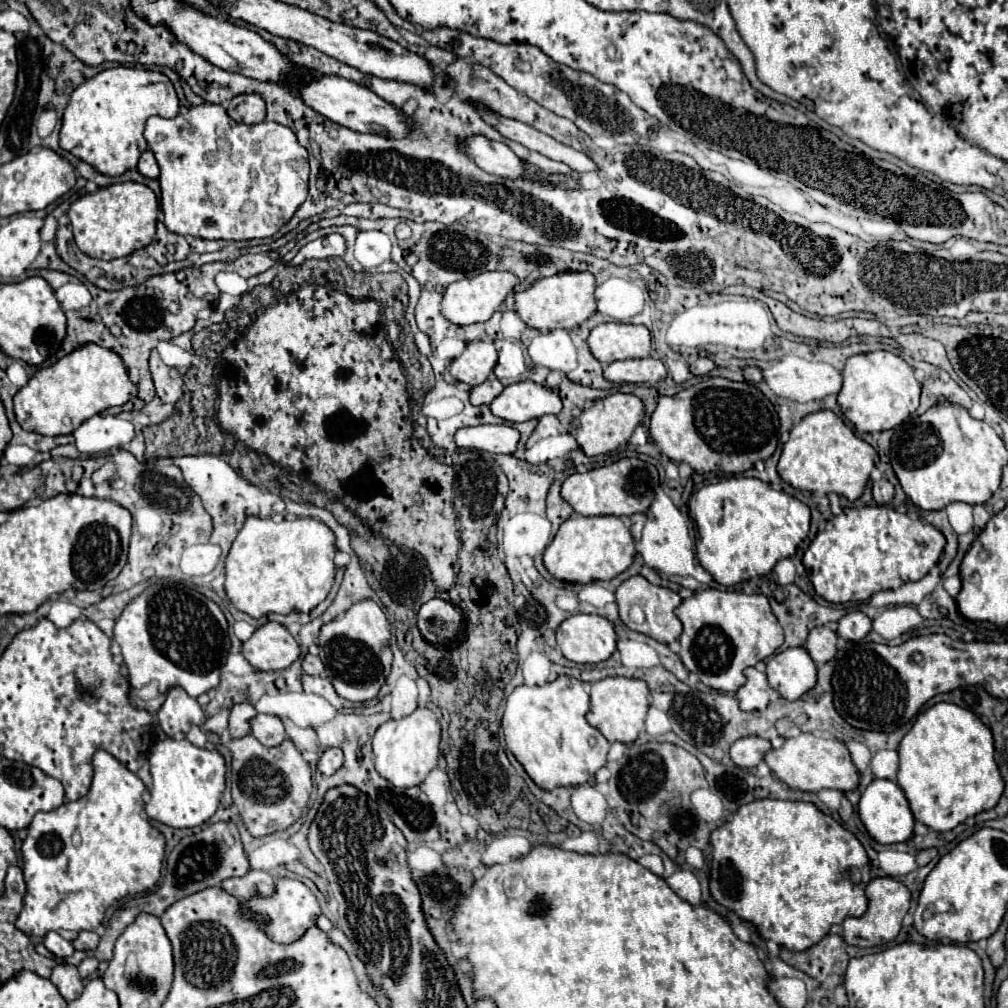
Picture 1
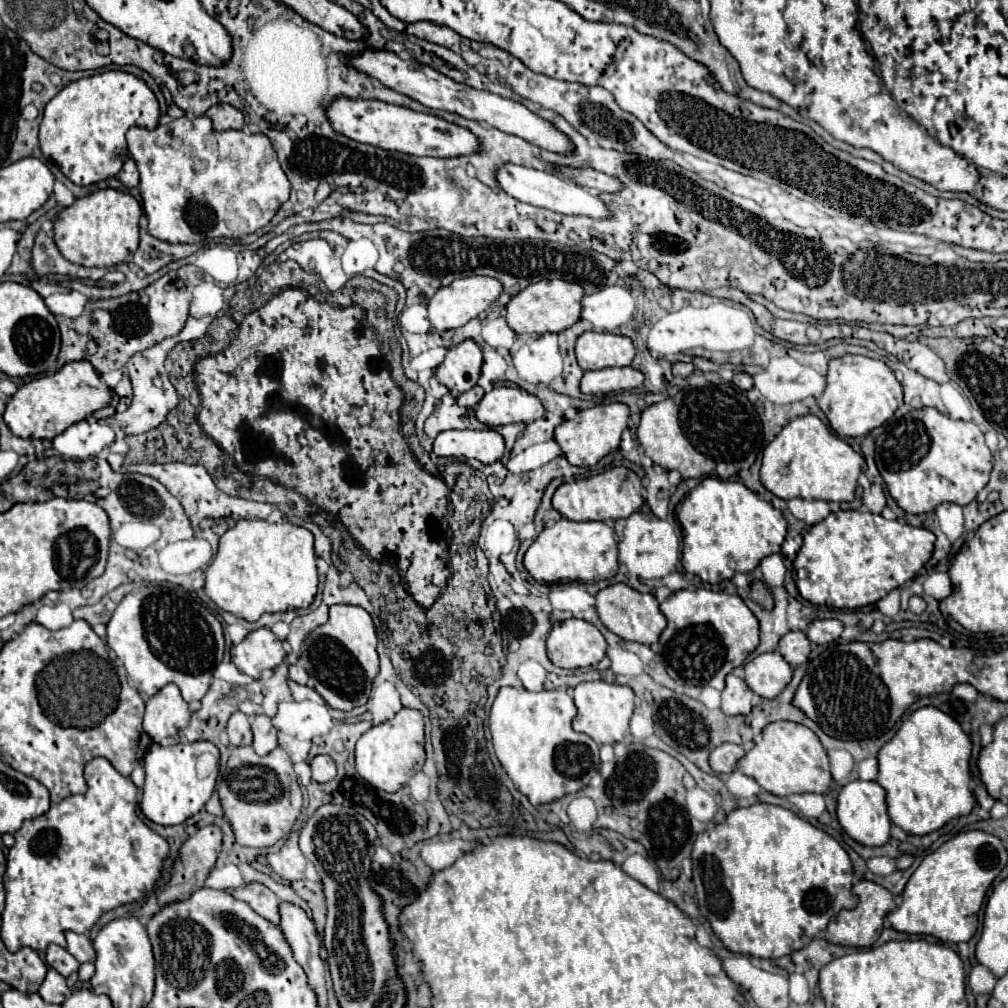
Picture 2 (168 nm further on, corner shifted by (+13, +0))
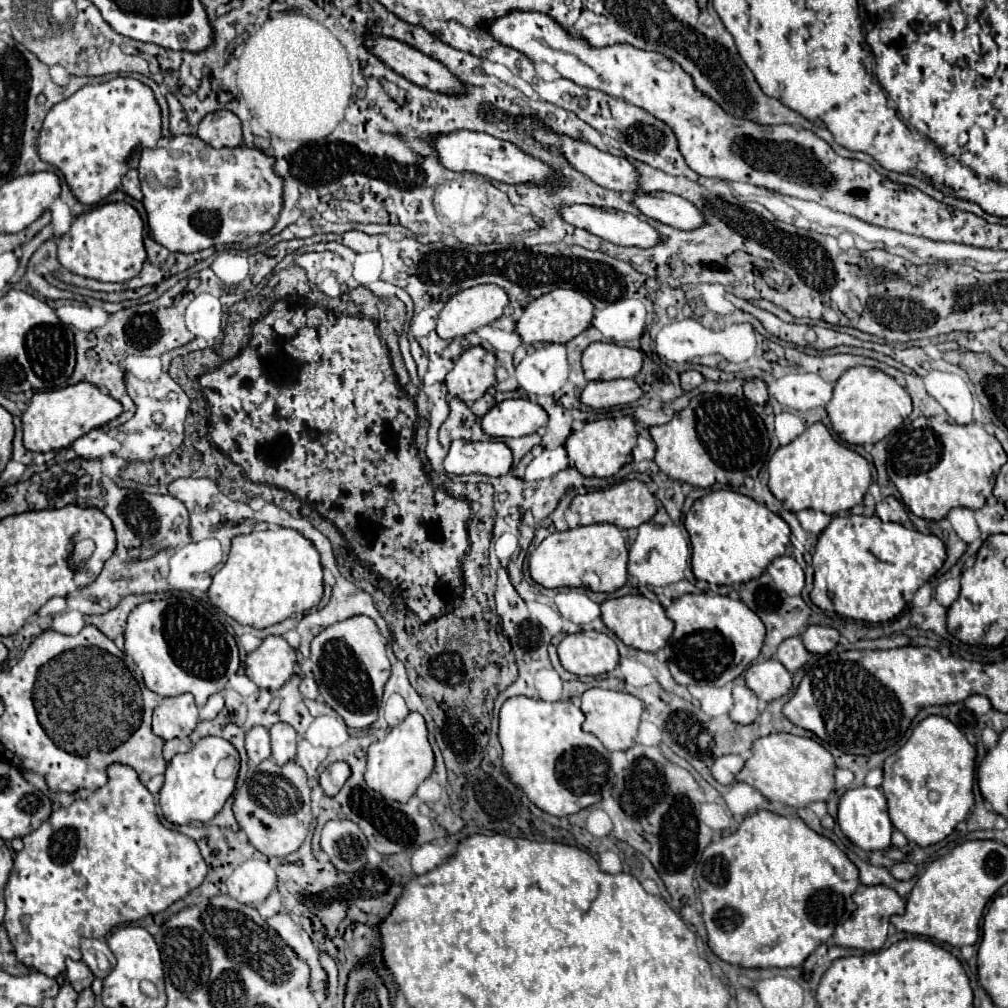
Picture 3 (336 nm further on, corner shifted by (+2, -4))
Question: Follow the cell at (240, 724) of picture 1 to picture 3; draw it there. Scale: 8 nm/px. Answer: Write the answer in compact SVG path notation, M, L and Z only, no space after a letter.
M255 726L249 730L245 738L245 748L249 754L249 760L253 764L261 764L271 756L271 744L269 744L269 732L261 726Z

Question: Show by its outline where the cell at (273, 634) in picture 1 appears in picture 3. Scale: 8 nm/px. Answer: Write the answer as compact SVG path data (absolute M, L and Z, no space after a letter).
M267 636L255 652L247 654L245 672L259 688L279 690L295 674L295 650L281 636Z

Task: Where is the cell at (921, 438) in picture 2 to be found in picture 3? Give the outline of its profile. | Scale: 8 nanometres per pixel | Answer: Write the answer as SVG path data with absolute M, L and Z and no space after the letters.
M917 418L911 426L903 426L889 436L887 442L887 474L891 482L897 486L903 504L919 518L925 520L943 520L951 508L965 506L969 510L977 510L985 504L987 496L995 486L995 474L1007 462L1007 454L999 440L991 436L981 424L967 424L957 426L949 424L941 418Z

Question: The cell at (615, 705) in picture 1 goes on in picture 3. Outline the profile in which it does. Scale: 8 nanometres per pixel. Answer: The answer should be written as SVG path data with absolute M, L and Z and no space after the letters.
M591 688L581 696L581 710L585 714L583 730L595 734L609 752L629 750L635 744L639 718L643 712L643 702L627 692L613 692L603 688Z

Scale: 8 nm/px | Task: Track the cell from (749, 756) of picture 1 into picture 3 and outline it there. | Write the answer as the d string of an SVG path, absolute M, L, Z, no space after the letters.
M735 754L721 756L711 766L711 774L719 784L733 784L735 782L735 774L741 770L743 764L745 764L745 760L741 756L735 756Z

